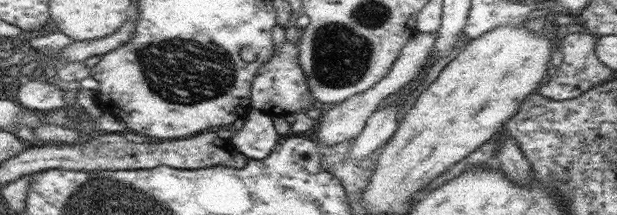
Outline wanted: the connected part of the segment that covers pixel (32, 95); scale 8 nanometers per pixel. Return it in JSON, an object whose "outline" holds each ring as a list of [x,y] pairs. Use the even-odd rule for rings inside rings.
{"outline":[[[36,76],[19,84],[16,98],[24,107],[38,111],[50,111],[65,106],[62,89],[52,83],[40,81]]]}

